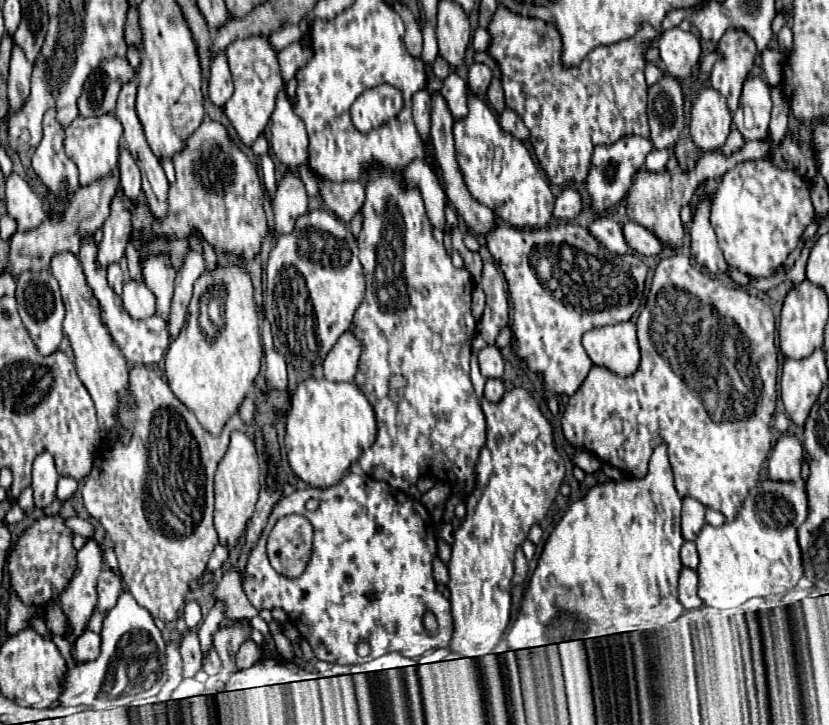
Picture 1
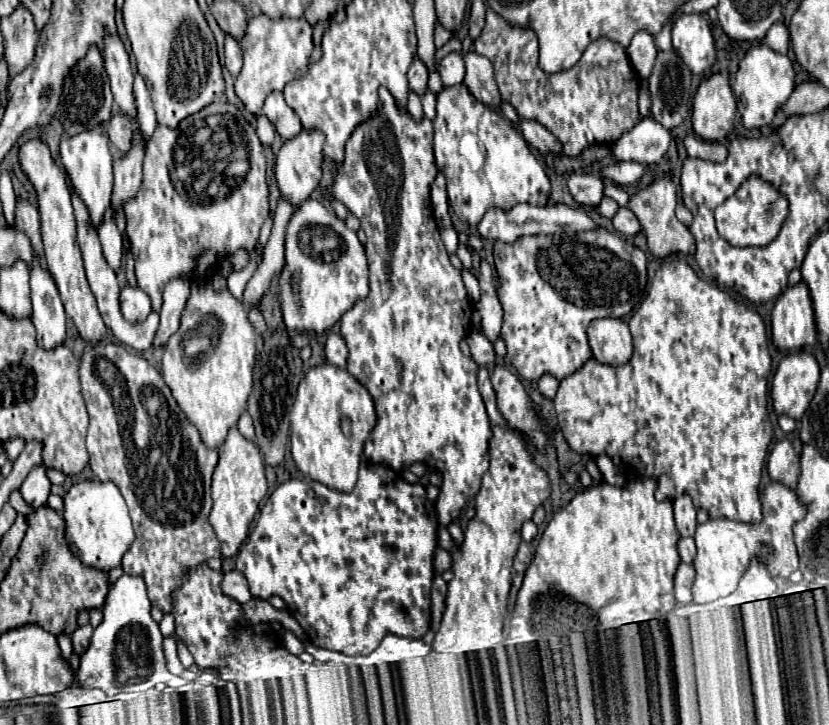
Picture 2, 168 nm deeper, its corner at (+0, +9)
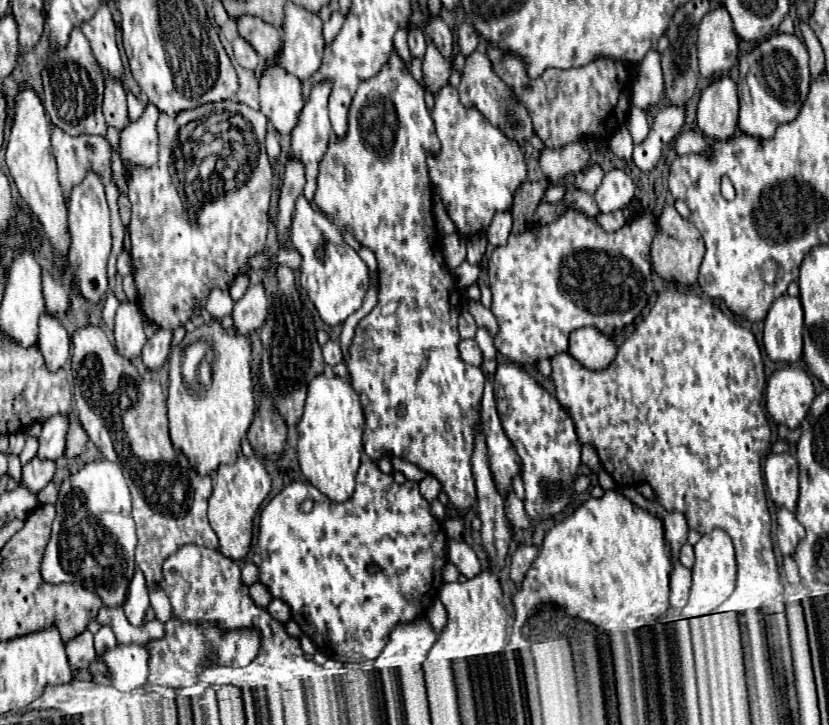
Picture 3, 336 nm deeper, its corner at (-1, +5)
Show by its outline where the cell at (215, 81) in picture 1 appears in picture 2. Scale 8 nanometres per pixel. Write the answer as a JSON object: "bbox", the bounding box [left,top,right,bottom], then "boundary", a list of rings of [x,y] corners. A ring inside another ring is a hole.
{"bbox":[225,38,243,76],"boundary":[[[225,38],[225,68],[231,72],[231,76],[237,76],[243,66],[243,52],[235,38]]]}

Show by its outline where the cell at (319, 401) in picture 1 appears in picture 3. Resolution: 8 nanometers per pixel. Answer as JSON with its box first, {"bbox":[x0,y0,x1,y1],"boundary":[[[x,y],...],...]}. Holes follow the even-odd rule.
{"bbox":[296,374,364,502],"boundary":[[[318,374],[308,384],[304,416],[296,430],[298,430],[298,462],[308,482],[334,502],[344,502],[352,498],[356,486],[356,472],[364,450],[362,448],[364,408],[360,406],[360,396],[354,392],[350,382],[344,382],[338,376]]]}

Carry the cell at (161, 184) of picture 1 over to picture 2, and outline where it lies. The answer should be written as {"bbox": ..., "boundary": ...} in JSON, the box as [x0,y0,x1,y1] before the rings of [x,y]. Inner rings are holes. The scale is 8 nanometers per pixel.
{"bbox":[103,34,135,118],"boundary":[[[105,34],[103,38],[103,64],[111,82],[111,90],[117,106],[129,116],[135,118],[135,98],[133,98],[133,70],[129,56],[123,48],[123,42],[115,34]]]}

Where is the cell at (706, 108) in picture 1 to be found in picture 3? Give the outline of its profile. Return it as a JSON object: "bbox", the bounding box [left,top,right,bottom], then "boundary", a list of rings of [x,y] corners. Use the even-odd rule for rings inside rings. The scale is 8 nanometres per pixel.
{"bbox":[698,76,738,140],"boundary":[[[730,76],[714,80],[698,102],[698,128],[710,140],[728,140],[738,128],[738,92]]]}

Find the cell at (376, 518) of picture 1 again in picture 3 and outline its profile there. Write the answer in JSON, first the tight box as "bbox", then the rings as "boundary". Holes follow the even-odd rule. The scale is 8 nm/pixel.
{"bbox":[250,460,446,662],"boundary":[[[364,460],[360,464],[358,470],[358,484],[356,484],[356,492],[350,500],[346,502],[334,502],[328,496],[324,496],[322,492],[318,492],[312,484],[308,482],[292,482],[290,486],[286,486],[280,494],[276,494],[266,508],[260,514],[260,534],[258,534],[258,542],[252,548],[250,554],[250,562],[254,562],[258,566],[258,582],[264,584],[268,588],[268,592],[272,594],[272,598],[282,598],[290,608],[292,608],[292,618],[296,620],[296,624],[302,628],[302,632],[306,636],[312,638],[312,642],[316,644],[316,648],[320,652],[324,652],[328,658],[336,658],[340,662],[364,662],[364,660],[374,660],[386,640],[390,630],[398,624],[398,622],[414,622],[416,618],[422,616],[424,606],[422,600],[434,600],[440,586],[442,586],[442,568],[446,564],[446,532],[440,526],[440,522],[432,516],[430,512],[430,502],[426,498],[422,498],[422,494],[418,492],[418,482],[404,482],[404,484],[396,484],[394,478],[390,474],[380,472],[380,468],[376,466],[376,462],[372,460]],[[304,500],[312,500],[314,508],[310,512],[302,512],[300,504]],[[376,564],[378,572],[368,572],[368,566]]]}

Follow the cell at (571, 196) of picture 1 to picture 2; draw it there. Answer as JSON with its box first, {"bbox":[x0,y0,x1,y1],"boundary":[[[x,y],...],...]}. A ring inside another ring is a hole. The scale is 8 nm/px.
{"bbox":[569,174,603,206],"boundary":[[[571,174],[569,190],[583,206],[597,206],[603,198],[603,180],[593,174]]]}

